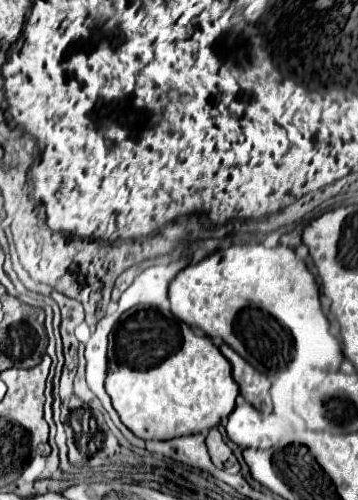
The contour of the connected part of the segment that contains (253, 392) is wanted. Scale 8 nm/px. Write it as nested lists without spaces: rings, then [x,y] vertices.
[[[227,344],[219,346],[221,354],[231,362],[233,366],[233,378],[239,384],[239,392],[241,396],[255,408],[263,406],[263,396],[269,390],[269,380],[261,374],[255,372],[255,368],[251,368],[251,364],[247,364],[247,360],[243,360],[233,348],[229,348]]]

